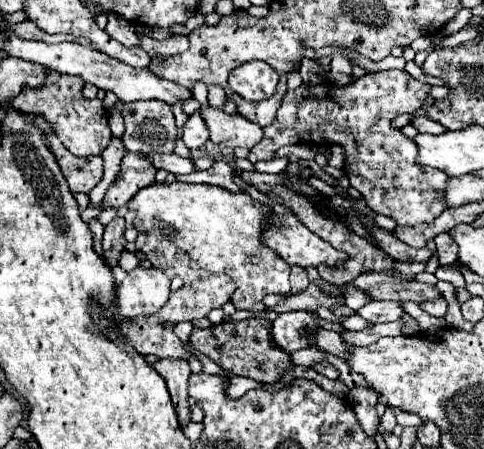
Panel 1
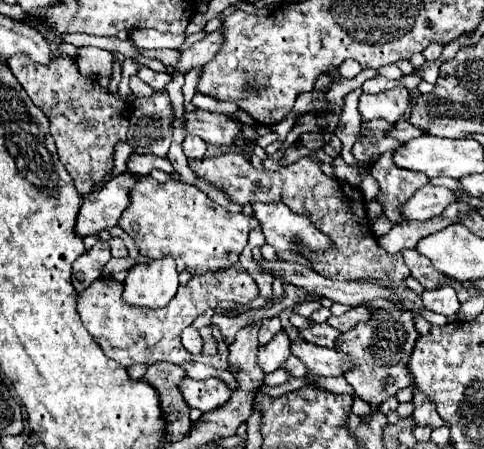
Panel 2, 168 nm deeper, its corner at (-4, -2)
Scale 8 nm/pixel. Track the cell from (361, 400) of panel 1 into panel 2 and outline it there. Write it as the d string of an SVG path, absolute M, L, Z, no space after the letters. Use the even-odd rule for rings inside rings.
M378 309L368 323L360 323L354 329L342 333L338 337L336 347L348 355L352 355L352 361L356 367L352 367L344 377L354 387L354 393L370 403L372 407L378 407L386 399L394 397L402 387L412 385L412 377L408 375L408 357L412 353L412 347L418 339L418 333L414 329L414 315L410 311L384 311Z

